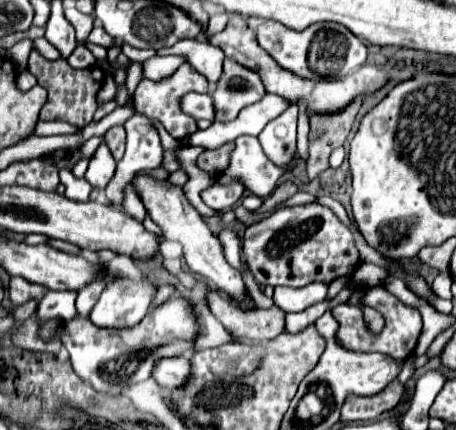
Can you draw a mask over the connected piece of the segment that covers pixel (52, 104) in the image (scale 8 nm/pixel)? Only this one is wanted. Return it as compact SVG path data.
M32 45L30 57L28 57L28 71L36 75L38 85L48 89L48 101L42 107L42 121L66 121L74 127L84 127L92 121L92 113L96 111L96 93L104 81L102 67L88 67L88 69L72 69L66 59L50 61L38 53L38 49Z

